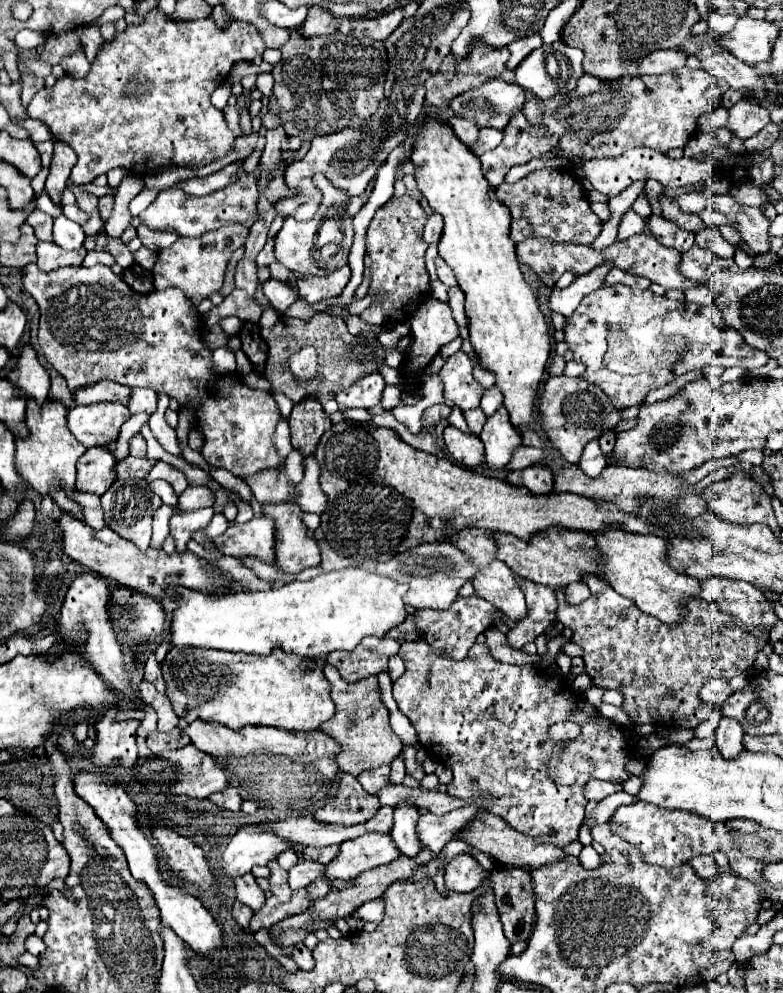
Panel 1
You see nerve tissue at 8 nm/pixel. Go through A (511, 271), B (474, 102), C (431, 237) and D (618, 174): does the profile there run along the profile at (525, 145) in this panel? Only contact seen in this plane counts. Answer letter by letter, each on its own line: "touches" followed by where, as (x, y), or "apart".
A: touches (483, 173)
B: touches (511, 117)
C: apart
D: touches (625, 151)

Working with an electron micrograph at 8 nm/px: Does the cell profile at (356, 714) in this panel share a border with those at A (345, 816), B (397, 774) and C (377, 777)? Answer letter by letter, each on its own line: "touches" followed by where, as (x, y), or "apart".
A: touches (351, 774)
B: touches (395, 757)
C: touches (372, 768)

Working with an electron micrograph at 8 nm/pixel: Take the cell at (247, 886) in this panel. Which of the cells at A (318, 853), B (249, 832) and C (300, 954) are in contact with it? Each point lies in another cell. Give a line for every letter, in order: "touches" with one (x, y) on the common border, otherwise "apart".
A: apart
B: touches (241, 875)
C: apart

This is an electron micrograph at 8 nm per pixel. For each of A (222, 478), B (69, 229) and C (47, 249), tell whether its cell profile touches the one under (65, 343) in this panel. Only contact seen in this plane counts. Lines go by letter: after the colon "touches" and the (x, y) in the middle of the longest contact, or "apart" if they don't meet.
A: touches (226, 470)
B: apart
C: touches (55, 269)

